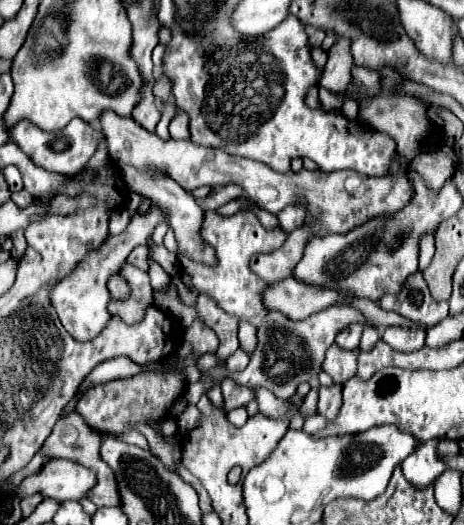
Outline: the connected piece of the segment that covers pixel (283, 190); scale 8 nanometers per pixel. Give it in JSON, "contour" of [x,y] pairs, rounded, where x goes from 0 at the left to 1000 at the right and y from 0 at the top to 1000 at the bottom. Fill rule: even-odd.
{"contour":[[[228,208],[216,219],[216,242],[228,261],[233,291],[254,314],[289,314],[297,322],[345,318],[405,364],[435,352],[478,356],[478,352],[504,349],[526,360],[534,379],[543,379],[552,390],[560,390],[582,406],[599,406],[621,387],[634,387],[642,383],[642,375],[655,375],[664,383],[659,417],[685,413],[677,429],[681,448],[698,448],[698,440],[746,444],[797,413],[849,406],[866,398],[888,375],[888,352],[875,330],[858,337],[815,337],[815,341],[789,337],[780,330],[763,330],[754,322],[716,326],[716,330],[703,330],[694,322],[681,322],[681,326],[651,322],[642,330],[595,330],[565,307],[504,299],[478,284],[427,280],[414,269],[379,269],[379,265],[353,269],[336,253],[315,250],[284,223],[259,223],[237,208]]]}

